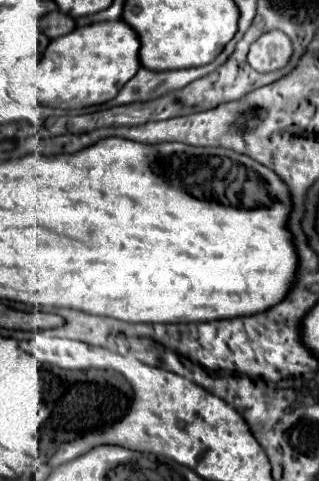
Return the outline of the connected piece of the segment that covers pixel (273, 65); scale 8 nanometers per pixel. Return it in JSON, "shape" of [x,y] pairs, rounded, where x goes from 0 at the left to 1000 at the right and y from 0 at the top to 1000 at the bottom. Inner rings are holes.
{"shape":[[[846,64],[790,89],[777,131],[815,152],[840,152],[884,143],[903,131],[909,114],[915,114],[909,81],[884,64]]]}

